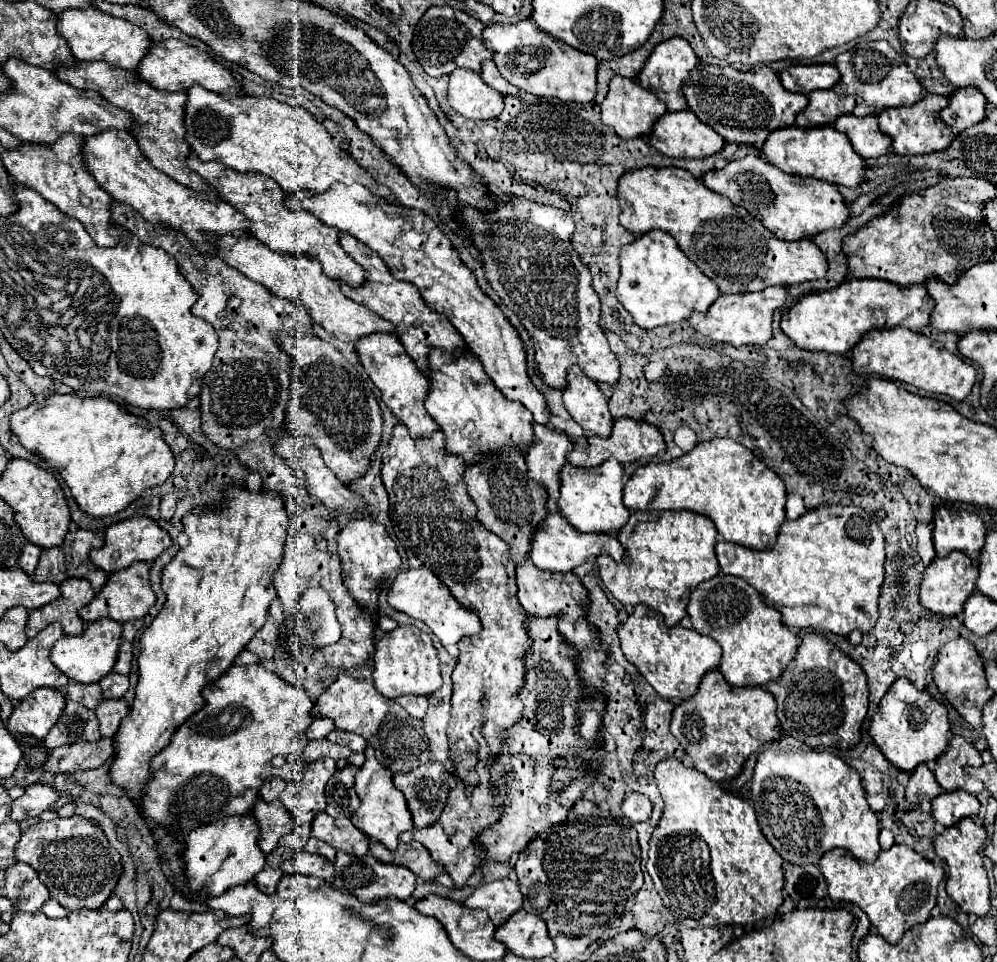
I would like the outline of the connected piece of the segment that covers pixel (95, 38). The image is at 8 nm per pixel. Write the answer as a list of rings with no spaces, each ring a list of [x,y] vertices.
[[[94,6],[86,8],[86,10],[66,10],[66,12],[58,14],[58,32],[66,38],[76,60],[106,62],[110,66],[118,66],[118,68],[134,72],[134,74],[138,72],[140,60],[148,54],[148,50],[152,46],[150,36],[142,28],[138,28],[122,18],[112,18]]]

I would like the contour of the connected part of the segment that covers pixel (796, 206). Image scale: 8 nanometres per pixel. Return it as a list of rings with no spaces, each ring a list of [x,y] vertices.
[[[758,156],[732,160],[722,170],[708,172],[704,176],[704,184],[712,192],[732,200],[732,204],[746,208],[780,240],[812,238],[824,230],[842,228],[850,218],[850,208],[844,204],[844,198],[836,186],[822,180],[780,172],[780,168],[764,162]]]

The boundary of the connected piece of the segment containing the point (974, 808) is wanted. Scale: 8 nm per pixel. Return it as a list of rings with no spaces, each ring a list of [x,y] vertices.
[[[956,790],[956,792],[942,792],[932,800],[932,816],[942,826],[954,826],[964,818],[974,818],[980,810],[980,802],[976,796]]]

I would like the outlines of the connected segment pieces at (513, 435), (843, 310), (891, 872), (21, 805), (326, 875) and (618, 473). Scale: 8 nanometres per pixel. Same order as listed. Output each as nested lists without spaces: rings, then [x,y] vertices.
[[[430,350],[430,392],[426,398],[426,410],[436,420],[446,436],[446,452],[462,458],[466,466],[480,462],[480,456],[492,456],[506,448],[518,448],[522,454],[532,446],[532,414],[520,404],[504,400],[496,390],[480,360],[472,352],[464,350],[460,358],[442,350]]]
[[[850,278],[842,282],[838,288],[826,290],[826,292],[812,292],[800,298],[792,308],[782,312],[782,330],[784,334],[804,350],[824,350],[832,354],[846,354],[850,352],[858,340],[870,332],[870,330],[882,330],[882,328],[894,328],[894,326],[904,326],[912,332],[922,332],[924,326],[930,324],[930,314],[934,308],[934,300],[926,292],[926,286],[898,286],[886,280],[858,280]]]
[[[904,844],[882,850],[872,864],[860,864],[860,860],[848,856],[848,852],[834,848],[822,856],[818,866],[832,902],[856,904],[868,916],[876,932],[890,944],[898,944],[906,930],[930,918],[930,910],[936,906],[936,888],[944,878],[942,866],[932,864]]]
[[[36,782],[26,788],[26,792],[12,802],[12,820],[28,820],[40,816],[44,810],[50,810],[50,806],[60,798],[60,792],[46,782]]]
[[[300,850],[296,856],[286,860],[282,864],[282,872],[286,874],[306,874],[306,876],[316,876],[326,882],[332,882],[334,876],[334,864],[328,862],[320,854],[310,854],[306,850]]]
[[[612,458],[596,468],[576,468],[566,464],[560,482],[560,514],[580,532],[618,534],[630,516],[630,510],[622,504],[622,476],[622,464]]]

